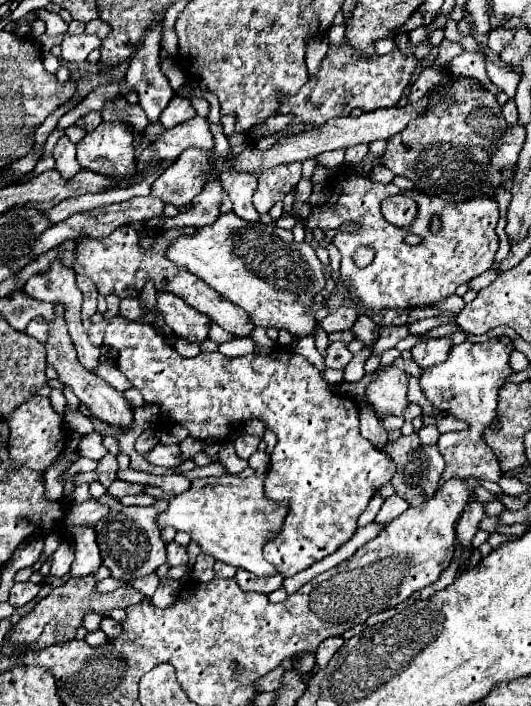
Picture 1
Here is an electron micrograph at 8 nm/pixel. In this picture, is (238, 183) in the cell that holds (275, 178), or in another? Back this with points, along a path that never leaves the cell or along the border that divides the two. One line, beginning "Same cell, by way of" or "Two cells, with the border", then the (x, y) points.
Two cells, with the border (258, 178), (257, 189), (255, 190), (252, 201), (255, 205), (255, 208), (257, 209), (257, 212), (259, 212), (260, 215)

